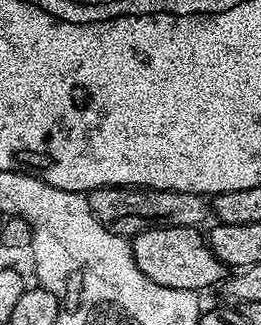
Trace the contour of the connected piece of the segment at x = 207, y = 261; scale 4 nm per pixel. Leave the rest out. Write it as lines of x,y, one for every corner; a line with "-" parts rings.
149,227
146,231
140,231
139,234
132,236
131,242
135,265
139,265
139,269
143,269
147,277
151,277
151,281
167,285
167,289
187,289
201,293
204,292
204,287
216,288
226,278
225,264
219,261
219,257
215,257
206,236
196,227

